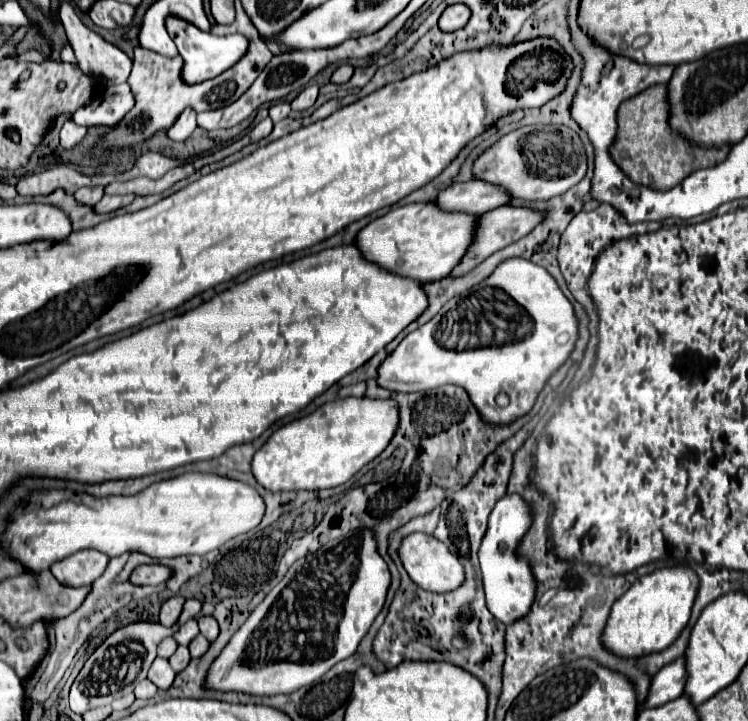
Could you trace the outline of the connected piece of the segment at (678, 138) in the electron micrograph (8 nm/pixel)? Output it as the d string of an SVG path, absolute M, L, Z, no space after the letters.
M655 84L635 94L631 100L625 100L617 112L617 120L619 134L617 142L611 148L613 160L633 182L657 190L669 190L681 184L691 172L723 162L731 150L731 144L723 144L719 148L701 146L671 128L667 84Z

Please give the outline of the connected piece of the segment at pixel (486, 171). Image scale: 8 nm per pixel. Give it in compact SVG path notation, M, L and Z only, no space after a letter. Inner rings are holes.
M521 126L483 152L473 170L475 178L505 186L513 198L549 200L583 180L587 174L587 154L579 134L569 126Z

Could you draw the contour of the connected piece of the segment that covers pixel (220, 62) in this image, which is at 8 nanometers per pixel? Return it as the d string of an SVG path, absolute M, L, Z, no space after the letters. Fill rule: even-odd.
M167 16L165 28L167 28L169 36L173 38L173 42L177 46L179 56L183 58L181 80L185 84L197 84L197 82L205 82L205 80L211 80L211 78L219 76L221 72L231 68L247 50L247 38L243 38L241 34L213 36L209 32L201 32L199 28L195 28L193 24L187 24L185 20L181 20L177 16Z

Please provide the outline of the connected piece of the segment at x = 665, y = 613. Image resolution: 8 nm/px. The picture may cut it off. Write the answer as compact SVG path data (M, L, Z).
M689 566L659 568L637 578L633 586L613 604L603 632L603 644L617 656L633 658L669 648L675 642L675 636L679 636L679 632L687 626L697 590L699 576Z

